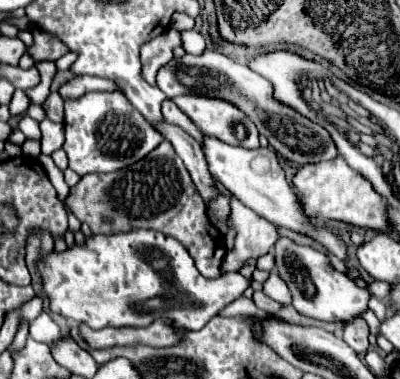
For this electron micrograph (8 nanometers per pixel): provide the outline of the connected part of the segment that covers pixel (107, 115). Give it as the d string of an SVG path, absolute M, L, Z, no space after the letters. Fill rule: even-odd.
M88 91L76 101L64 103L64 129L66 141L64 151L70 161L70 169L78 175L86 173L108 173L124 169L146 157L156 149L164 137L130 105L120 91Z

